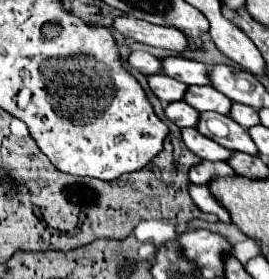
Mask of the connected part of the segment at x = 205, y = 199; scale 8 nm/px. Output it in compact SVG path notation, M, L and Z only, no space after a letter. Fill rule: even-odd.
M189 184L189 192L191 192L193 202L195 202L203 212L215 214L221 222L231 222L231 220L229 220L231 216L229 216L229 212L227 212L227 208L223 208L223 204L207 190L207 186Z

